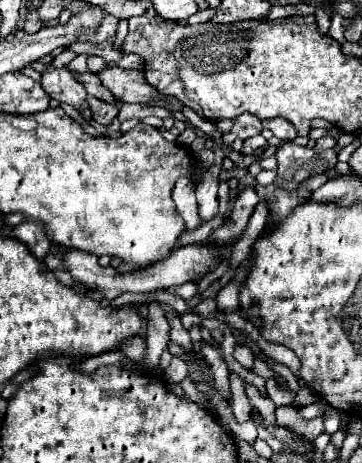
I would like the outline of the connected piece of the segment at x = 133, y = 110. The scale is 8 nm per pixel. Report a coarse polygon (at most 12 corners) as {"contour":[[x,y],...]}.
{"contour":[[121,103],[117,119],[145,117],[173,117],[173,113],[161,105],[129,105]]}

